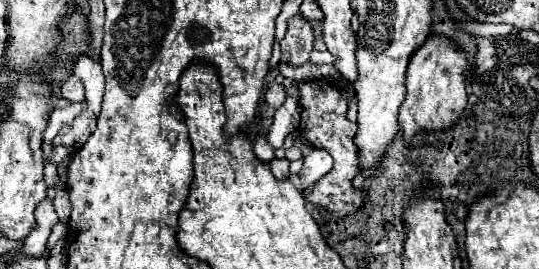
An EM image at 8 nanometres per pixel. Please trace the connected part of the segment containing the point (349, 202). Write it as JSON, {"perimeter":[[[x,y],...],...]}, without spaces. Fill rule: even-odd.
{"perimeter":[[[328,79],[299,81],[301,109],[303,109],[299,133],[313,147],[325,149],[335,161],[331,173],[327,173],[315,187],[305,189],[303,197],[311,209],[325,209],[337,217],[347,217],[363,207],[365,191],[353,187],[353,179],[359,173],[357,171],[357,147],[353,143],[353,135],[357,133],[357,123],[353,123],[345,117],[347,101],[341,95],[341,89],[333,84],[335,83]]]}

